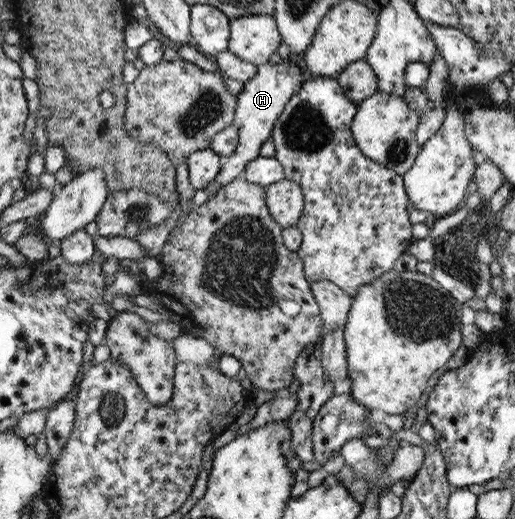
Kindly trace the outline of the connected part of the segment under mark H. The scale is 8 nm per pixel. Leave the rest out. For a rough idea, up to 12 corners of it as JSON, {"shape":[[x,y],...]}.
{"shape":[[290,62],[258,66],[238,95],[238,148],[196,190],[192,210],[229,186],[262,145],[300,86]]}

